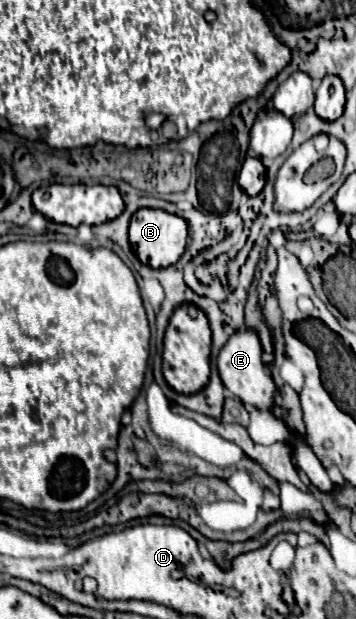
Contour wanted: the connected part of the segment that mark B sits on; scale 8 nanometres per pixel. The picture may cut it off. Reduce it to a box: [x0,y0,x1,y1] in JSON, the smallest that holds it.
[130,209,188,269]

